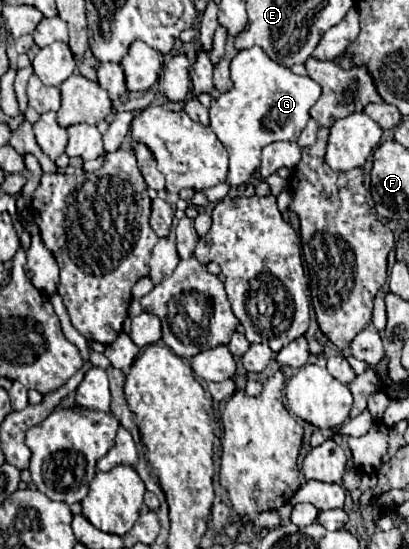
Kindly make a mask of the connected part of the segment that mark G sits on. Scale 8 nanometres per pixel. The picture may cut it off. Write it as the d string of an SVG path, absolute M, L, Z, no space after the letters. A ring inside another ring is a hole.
M260 47L238 51L230 61L234 89L222 93L210 107L210 129L228 151L230 165L226 183L236 189L252 177L260 165L260 151L274 141L296 141L310 119L310 107L320 97L320 85L310 77L294 75L288 67L274 63Z

